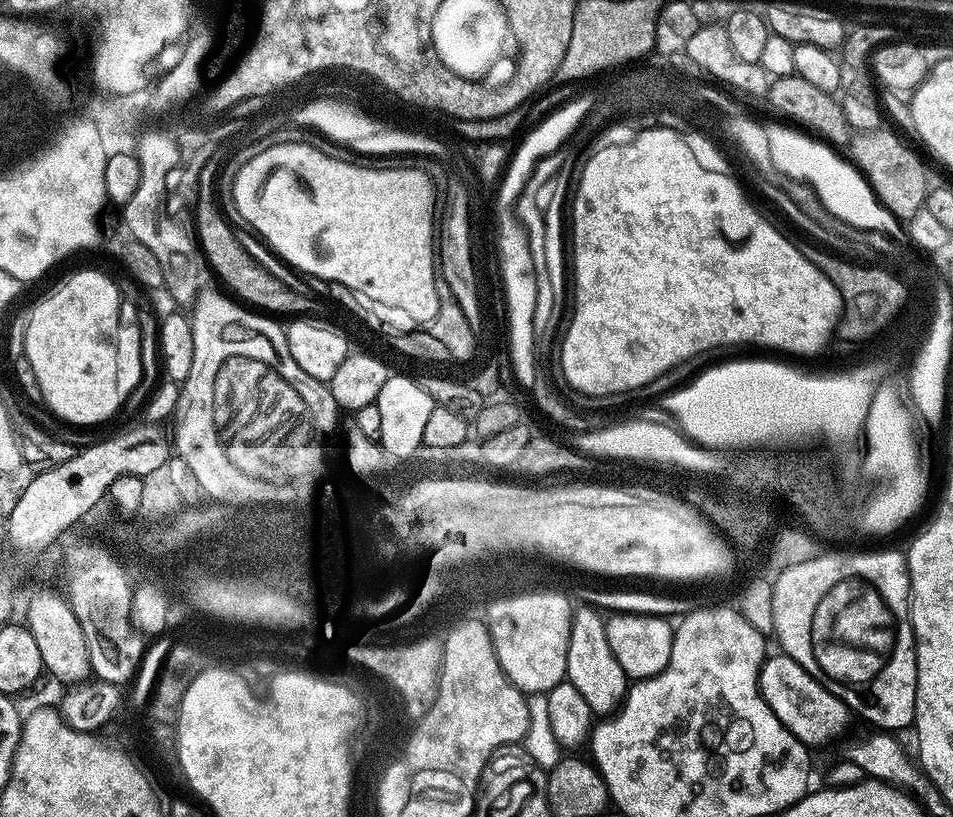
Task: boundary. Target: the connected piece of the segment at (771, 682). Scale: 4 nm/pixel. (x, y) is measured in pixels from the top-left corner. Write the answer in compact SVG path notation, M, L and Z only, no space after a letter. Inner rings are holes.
M769 655L760 667L760 693L762 698L774 710L774 714L794 734L809 746L824 744L827 740L838 735L848 724L850 709L826 686L819 684L814 677L802 670L798 662L794 662L786 655Z

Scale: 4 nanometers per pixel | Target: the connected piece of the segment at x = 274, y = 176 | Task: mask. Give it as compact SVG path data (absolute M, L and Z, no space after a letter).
M286 144L271 146L270 150L265 150L252 158L250 162L240 164L235 169L234 175L230 180L230 200L234 205L237 214L243 214L252 225L258 230L258 234L265 242L279 249L283 256L288 256L288 260L296 260L300 268L308 268L308 276L329 280L330 282L340 282L343 286L349 287L356 292L361 291L367 297L374 298L375 301L386 302L387 305L398 306L400 309L408 310L411 317L417 324L431 322L438 314L439 298L434 290L434 273L432 261L432 241L434 235L428 230L428 211L431 204L431 193L433 187L431 180L425 172L418 169L400 170L374 170L366 169L362 166L352 165L350 162L342 162L337 158L327 157L320 150L316 150L307 144Z

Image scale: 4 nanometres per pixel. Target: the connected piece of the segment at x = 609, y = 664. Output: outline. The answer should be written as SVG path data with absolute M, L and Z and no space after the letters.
M581 607L572 613L570 650L566 654L566 680L586 698L592 713L604 718L623 705L630 687L630 677L624 673L622 666L618 666L618 658L614 658L614 650L610 650L610 642L606 642L605 617L595 607Z

